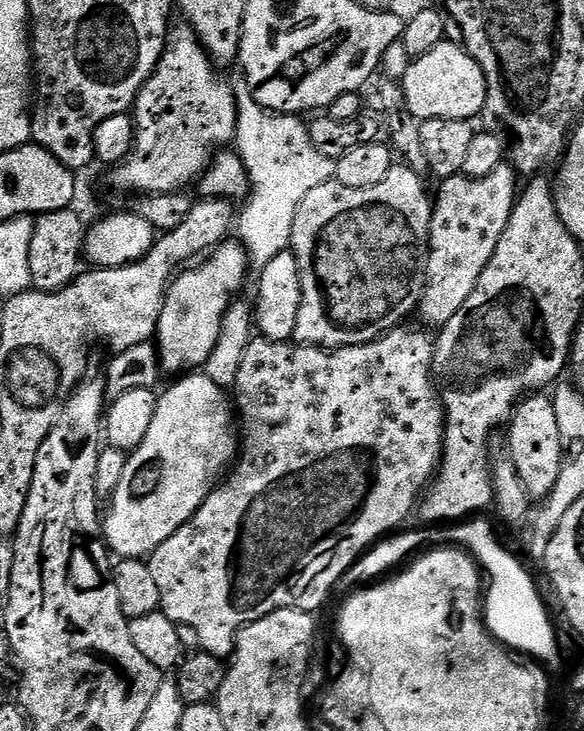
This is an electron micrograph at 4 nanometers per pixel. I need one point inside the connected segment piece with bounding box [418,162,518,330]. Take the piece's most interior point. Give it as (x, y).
(469, 215)

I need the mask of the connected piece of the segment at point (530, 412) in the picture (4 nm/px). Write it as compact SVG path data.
M529 394L516 405L507 425L510 457L517 470L522 486L533 501L540 502L554 488L564 461L562 434L558 426L558 414L552 405L553 397L548 394Z

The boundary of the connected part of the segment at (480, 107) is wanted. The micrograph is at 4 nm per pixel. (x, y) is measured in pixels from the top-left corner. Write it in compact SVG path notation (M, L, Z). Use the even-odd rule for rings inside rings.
M445 42L434 46L434 50L413 59L412 65L404 75L402 87L406 106L409 108L410 114L418 121L429 120L430 118L454 118L455 120L475 121L484 111L488 83L482 74L482 66L478 66L476 59L464 47L459 43Z

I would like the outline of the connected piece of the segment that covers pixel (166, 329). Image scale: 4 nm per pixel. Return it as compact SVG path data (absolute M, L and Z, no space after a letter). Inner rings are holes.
M229 238L207 253L206 258L195 266L185 267L169 283L154 337L160 366L165 373L188 374L205 367L222 332L223 316L237 299L236 291L243 286L248 268L250 261L247 248L239 239Z

